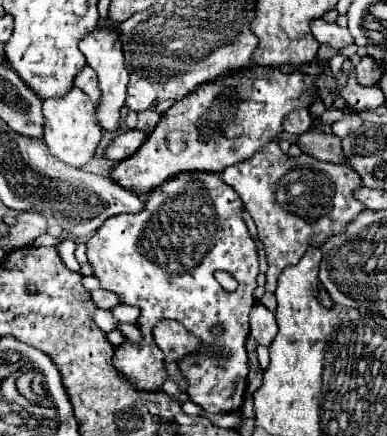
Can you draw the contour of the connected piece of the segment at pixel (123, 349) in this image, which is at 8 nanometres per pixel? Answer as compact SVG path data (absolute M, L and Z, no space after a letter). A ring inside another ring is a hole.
M200 173L200 175L182 175L182 179L172 179L172 183L164 183L160 191L152 191L148 195L148 207L136 215L114 215L104 221L104 225L86 241L88 263L94 271L94 277L100 281L100 287L118 295L122 305L132 305L140 309L140 317L136 321L142 341L138 345L118 345L114 349L112 365L116 371L132 383L138 391L160 391L166 379L164 371L164 353L154 343L152 329L162 319L174 319L184 325L192 335L200 337L206 345L220 345L230 353L228 359L220 361L212 353L190 355L180 361L180 369L184 379L188 381L188 397L206 413L230 413L238 411L246 393L246 375L248 375L248 355L246 355L246 339L250 335L248 315L254 307L254 289L258 275L258 253L252 237L242 221L242 203L236 197L236 191L228 187L220 175ZM214 271L228 271L236 281L238 289L228 293L216 283ZM220 325L222 335L214 337L212 327Z

